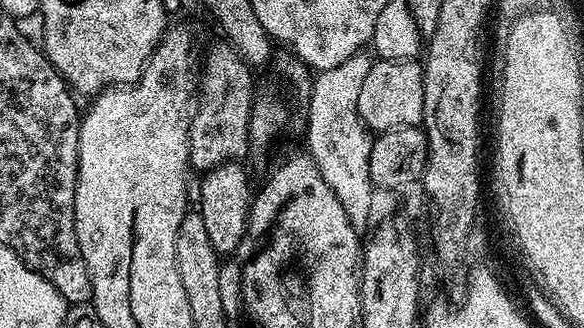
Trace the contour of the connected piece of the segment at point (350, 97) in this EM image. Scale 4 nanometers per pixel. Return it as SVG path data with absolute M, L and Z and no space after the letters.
M362 52L343 60L343 64L335 64L335 68L320 71L312 79L307 103L307 153L315 160L323 180L327 180L327 188L331 188L335 196L339 196L343 212L347 212L353 225L358 228L370 225L369 213L373 210L373 194L375 195L369 167L374 135L369 127L363 124L357 111L363 80L367 80L367 72L371 72L373 63L374 59L368 53Z

